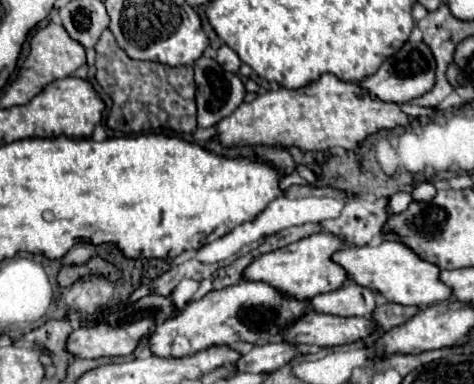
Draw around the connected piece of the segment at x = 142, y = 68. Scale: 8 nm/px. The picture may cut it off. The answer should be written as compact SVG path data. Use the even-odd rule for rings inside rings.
M105 30L95 46L97 50L97 82L101 88L113 98L111 114L107 120L107 126L113 130L121 130L125 134L139 134L149 130L167 130L173 134L191 134L197 130L197 108L195 108L195 80L193 80L193 68L191 66L165 66L159 62L143 62L143 60L129 60L121 48L117 48L117 42L113 40L113 34Z

